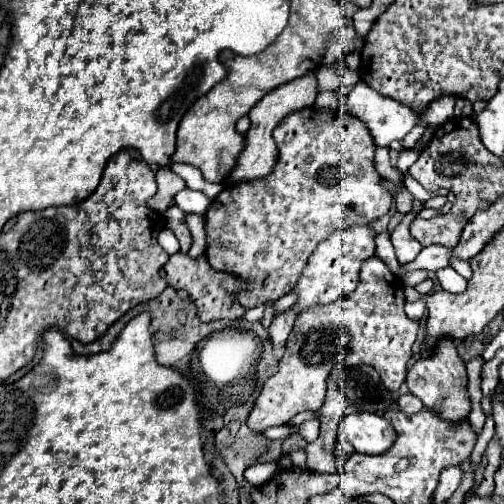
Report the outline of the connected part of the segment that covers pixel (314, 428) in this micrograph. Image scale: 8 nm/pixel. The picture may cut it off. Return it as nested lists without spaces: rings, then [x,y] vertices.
[[[312,418],[312,420],[308,420],[308,422],[302,422],[302,424],[298,426],[298,430],[300,430],[300,434],[302,434],[308,442],[312,442],[312,440],[318,438],[318,426],[320,426],[320,422],[318,422],[316,418]]]

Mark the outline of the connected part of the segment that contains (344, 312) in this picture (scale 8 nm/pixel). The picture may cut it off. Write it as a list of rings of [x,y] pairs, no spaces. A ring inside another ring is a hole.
[[[372,256],[362,264],[360,270],[360,282],[356,286],[354,292],[344,294],[342,298],[338,298],[332,304],[326,306],[314,306],[310,310],[304,310],[296,316],[296,324],[294,330],[286,342],[286,352],[278,364],[278,372],[274,376],[270,376],[264,386],[262,392],[256,400],[254,410],[250,412],[248,418],[248,426],[256,432],[264,432],[270,426],[280,426],[286,424],[294,414],[304,412],[304,410],[318,410],[324,402],[324,394],[326,394],[326,378],[330,374],[330,370],[344,362],[346,364],[370,364],[378,370],[384,386],[392,392],[396,392],[402,382],[406,380],[406,364],[412,356],[410,348],[416,340],[416,332],[418,332],[418,322],[412,322],[406,314],[404,314],[404,284],[400,278],[396,278],[386,264]]]

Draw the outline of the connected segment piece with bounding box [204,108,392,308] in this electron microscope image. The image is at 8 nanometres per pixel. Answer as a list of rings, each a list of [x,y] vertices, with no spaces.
[[[306,108],[286,116],[274,130],[278,144],[278,160],[266,178],[246,180],[226,186],[210,204],[206,212],[206,260],[214,270],[226,270],[240,280],[248,282],[246,290],[238,292],[238,304],[254,308],[266,302],[274,302],[288,294],[314,248],[326,240],[334,230],[370,224],[382,218],[390,206],[392,196],[380,186],[382,178],[374,168],[374,142],[368,128],[350,114],[332,118],[334,112],[320,112]]]

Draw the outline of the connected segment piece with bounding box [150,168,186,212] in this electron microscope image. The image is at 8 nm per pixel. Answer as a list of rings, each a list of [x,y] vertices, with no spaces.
[[[158,170],[156,172],[157,192],[150,198],[150,208],[156,212],[164,212],[178,191],[186,187],[180,176],[176,176],[172,170]]]

